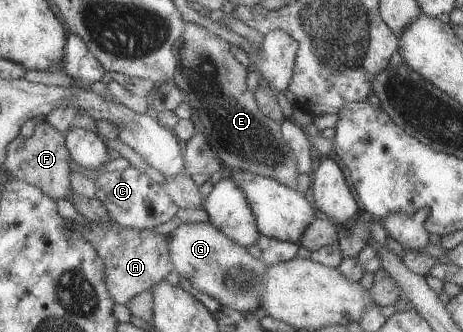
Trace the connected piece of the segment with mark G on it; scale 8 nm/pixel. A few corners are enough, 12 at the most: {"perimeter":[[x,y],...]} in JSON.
{"perimeter":[[212,222],[170,235],[180,277],[223,306],[262,308],[267,263]]}

